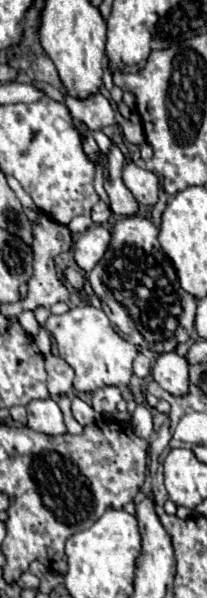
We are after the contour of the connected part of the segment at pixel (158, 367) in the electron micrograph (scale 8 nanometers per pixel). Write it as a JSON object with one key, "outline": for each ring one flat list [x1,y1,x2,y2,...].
{"outline":[[164,352,152,368,154,380,170,394,180,396,188,390,188,362,176,352]]}

